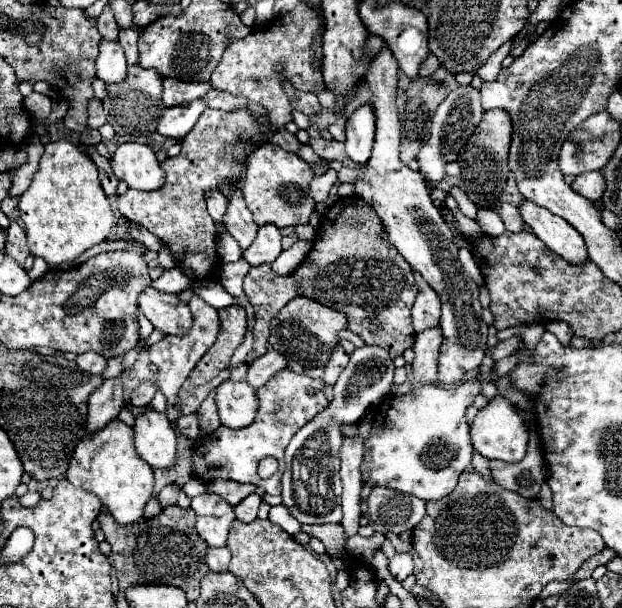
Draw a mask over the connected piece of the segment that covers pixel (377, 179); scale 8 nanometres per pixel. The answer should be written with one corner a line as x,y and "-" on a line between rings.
385,47
373,59
373,69
367,73
367,83
373,91
373,113
375,113
375,145
369,163
361,169
341,167
339,183
355,183
355,193
369,201
371,207
381,217
383,229
389,237
389,243
403,255
403,259
423,275
423,279
439,293
443,311
441,311
441,329
443,329
443,345
439,353
439,377
437,383
443,387
451,387
459,383
461,377
479,367
485,357
487,345
487,325
481,319
479,305
479,287
477,283
463,271
459,263
459,247
453,243
453,231
445,223
441,211
433,205
429,197
429,189
421,177
421,173
411,171
407,165
399,161
399,145
401,145
401,123
395,107
395,91
397,91
397,59

